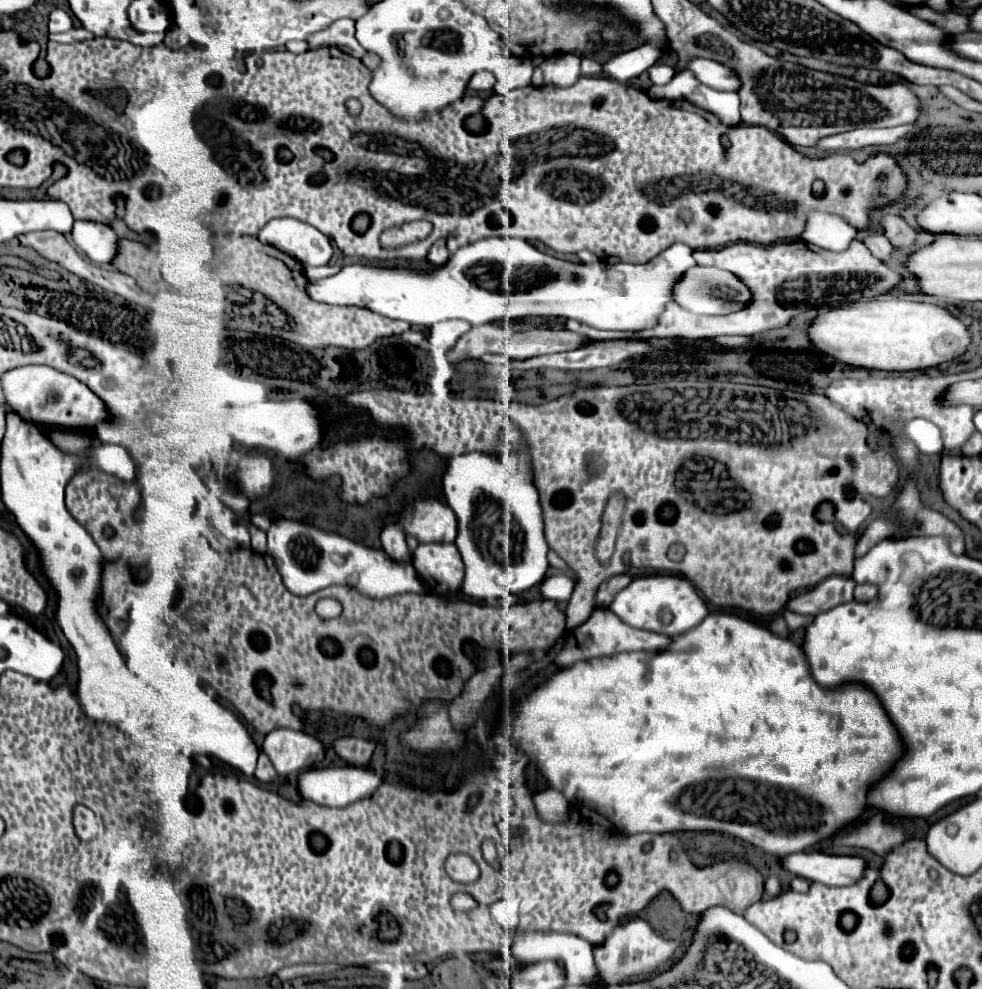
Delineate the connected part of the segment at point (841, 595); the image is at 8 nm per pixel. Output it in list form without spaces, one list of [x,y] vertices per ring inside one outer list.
[[[830,576],[824,582],[820,582],[816,588],[788,600],[786,608],[792,612],[798,612],[798,614],[816,616],[820,612],[826,612],[826,610],[838,606],[838,604],[852,602],[854,586],[856,586],[856,582],[852,578]]]

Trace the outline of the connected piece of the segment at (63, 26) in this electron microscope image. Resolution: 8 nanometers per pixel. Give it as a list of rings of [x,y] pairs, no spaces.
[[[64,10],[50,12],[50,32],[68,32],[72,28],[72,18]]]

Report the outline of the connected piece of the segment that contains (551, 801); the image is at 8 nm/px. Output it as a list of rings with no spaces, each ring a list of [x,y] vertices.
[[[548,788],[534,796],[534,804],[536,804],[540,820],[548,824],[568,822],[568,800],[560,792]]]

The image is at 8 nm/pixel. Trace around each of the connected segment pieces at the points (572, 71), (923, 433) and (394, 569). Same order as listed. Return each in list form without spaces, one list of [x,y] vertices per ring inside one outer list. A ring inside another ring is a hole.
[[[558,54],[540,66],[544,70],[544,80],[548,86],[568,88],[580,78],[580,56],[576,54]]]
[[[914,418],[906,424],[904,432],[922,454],[942,454],[944,444],[940,438],[940,428],[934,422],[926,418]]]
[[[272,520],[268,530],[268,556],[274,558],[284,586],[296,596],[310,596],[334,584],[348,584],[372,598],[412,592],[424,594],[428,586],[418,578],[411,562],[396,562],[384,550],[354,542],[338,532],[322,530],[296,520]]]

